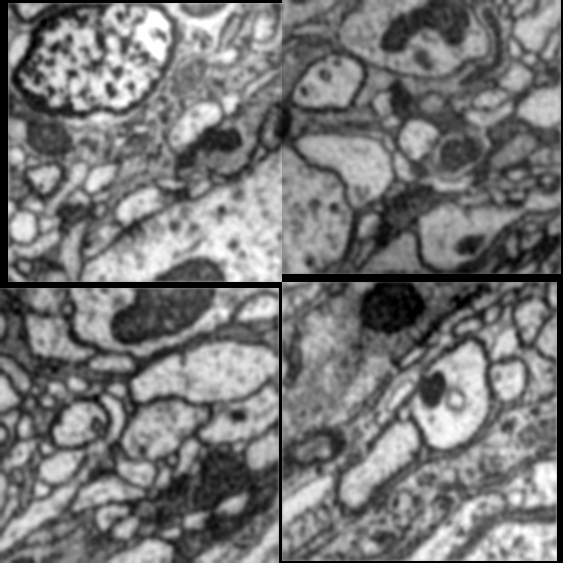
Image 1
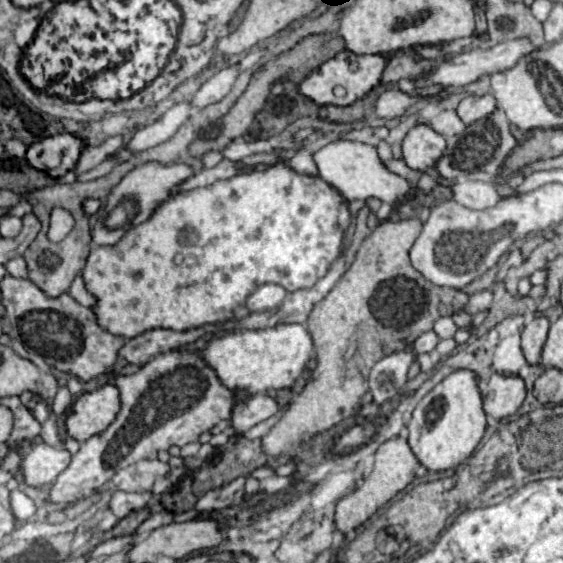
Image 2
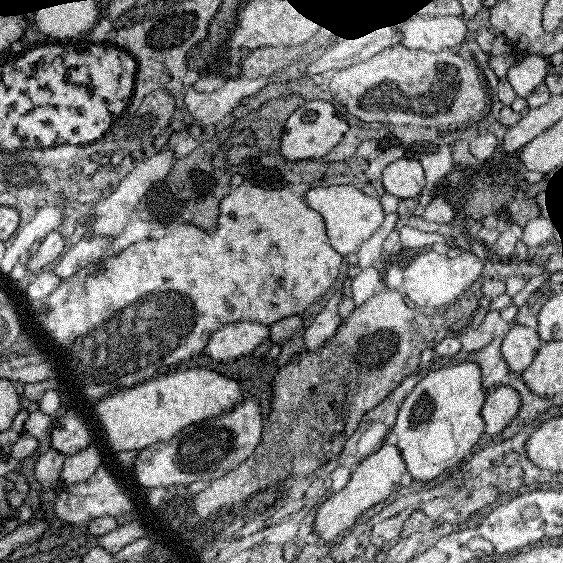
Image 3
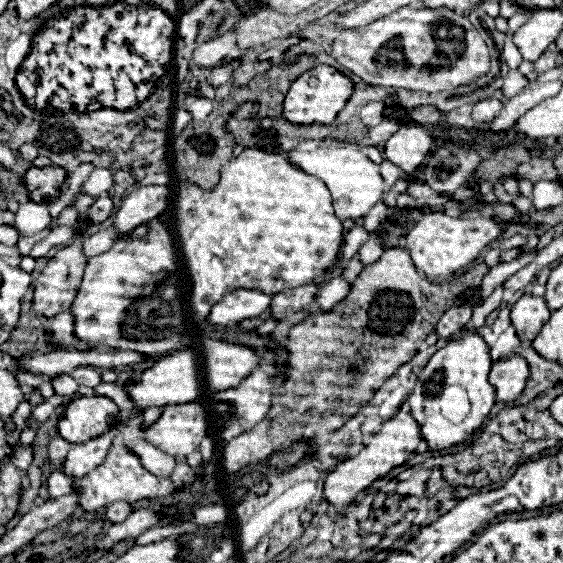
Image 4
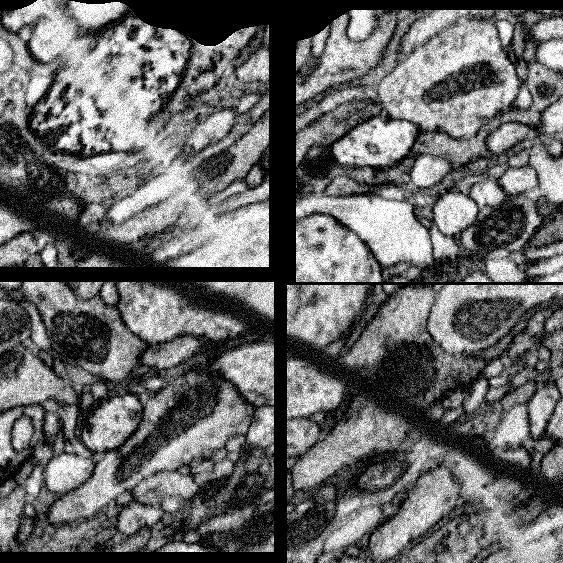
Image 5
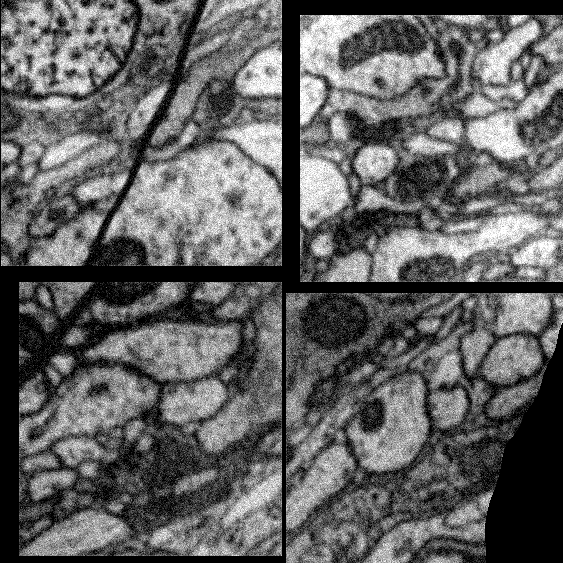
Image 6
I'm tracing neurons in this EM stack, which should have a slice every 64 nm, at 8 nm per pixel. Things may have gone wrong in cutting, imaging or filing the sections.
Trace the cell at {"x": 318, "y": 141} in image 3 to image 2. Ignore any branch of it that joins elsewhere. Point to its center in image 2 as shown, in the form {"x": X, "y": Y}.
{"x": 359, "y": 74}

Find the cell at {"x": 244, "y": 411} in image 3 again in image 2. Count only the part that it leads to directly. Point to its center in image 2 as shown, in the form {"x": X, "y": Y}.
{"x": 261, "y": 407}

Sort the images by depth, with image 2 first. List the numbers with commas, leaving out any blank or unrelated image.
2, 5, 6, 1, 4, 3

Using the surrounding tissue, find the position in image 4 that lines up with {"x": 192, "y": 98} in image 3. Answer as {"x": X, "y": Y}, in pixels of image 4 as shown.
{"x": 197, "y": 66}

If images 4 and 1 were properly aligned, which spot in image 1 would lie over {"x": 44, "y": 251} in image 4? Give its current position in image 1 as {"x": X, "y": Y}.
{"x": 40, "y": 254}

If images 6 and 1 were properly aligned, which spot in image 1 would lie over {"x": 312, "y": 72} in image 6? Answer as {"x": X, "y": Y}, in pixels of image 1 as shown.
{"x": 355, "y": 50}

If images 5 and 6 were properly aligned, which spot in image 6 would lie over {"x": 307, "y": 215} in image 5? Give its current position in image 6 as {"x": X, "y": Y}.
{"x": 212, "y": 145}

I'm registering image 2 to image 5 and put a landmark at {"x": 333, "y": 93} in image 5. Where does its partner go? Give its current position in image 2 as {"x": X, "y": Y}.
{"x": 294, "y": 33}

